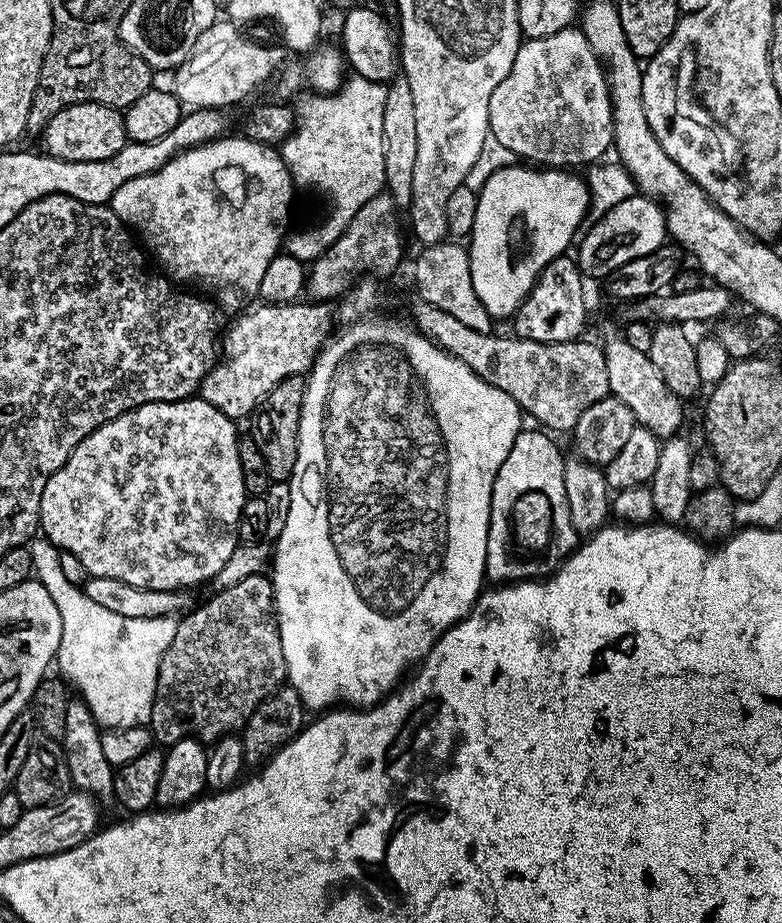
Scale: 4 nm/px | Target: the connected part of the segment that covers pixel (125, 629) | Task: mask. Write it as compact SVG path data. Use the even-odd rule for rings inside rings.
M33 539L30 547L35 579L46 586L54 606L58 606L58 614L62 614L62 642L54 661L55 667L60 667L59 675L81 692L77 693L101 729L147 725L152 719L158 666L162 654L174 642L177 617L126 618L114 614L88 598L81 585L72 584L62 574L61 551L49 540Z

